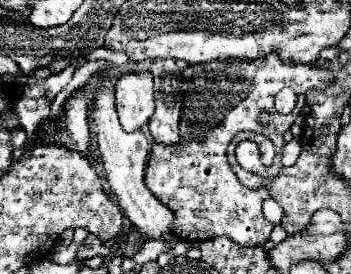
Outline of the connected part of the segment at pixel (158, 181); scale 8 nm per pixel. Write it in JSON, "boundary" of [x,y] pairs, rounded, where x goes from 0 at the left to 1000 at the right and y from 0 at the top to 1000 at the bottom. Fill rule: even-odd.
{"boundary":[[[772,201],[761,215],[732,215],[732,223],[607,223],[607,237],[544,237],[521,259],[521,405],[516,405],[516,515],[499,529],[459,529],[442,522],[425,566],[419,595],[419,631],[413,631],[413,668],[425,675],[430,704],[442,704],[459,741],[470,741],[481,763],[499,770],[499,807],[493,807],[493,858],[504,858],[521,880],[584,880],[584,872],[613,872],[613,865],[652,865],[658,880],[681,887],[687,901],[726,901],[749,894],[766,872],[766,850],[778,821],[749,792],[744,777],[744,741],[766,726],[766,690],[704,690],[692,668],[675,661],[675,639],[658,624],[647,595],[647,536],[658,507],[687,485],[687,478],[726,478],[749,485],[755,500],[783,500],[783,536],[801,580],[801,551],[812,536],[806,485],[835,456],[846,420],[858,412],[858,391],[869,376],[869,332],[897,318],[926,325],[949,296],[949,266],[909,252],[897,230],[892,237],[829,237],[806,230],[789,201]],[[829,318],[846,339],[846,383],[835,412],[801,420],[778,398],[778,361],[783,347],[806,325]],[[744,405],[772,405],[778,412],[778,456],[744,464],[732,442]]]}

